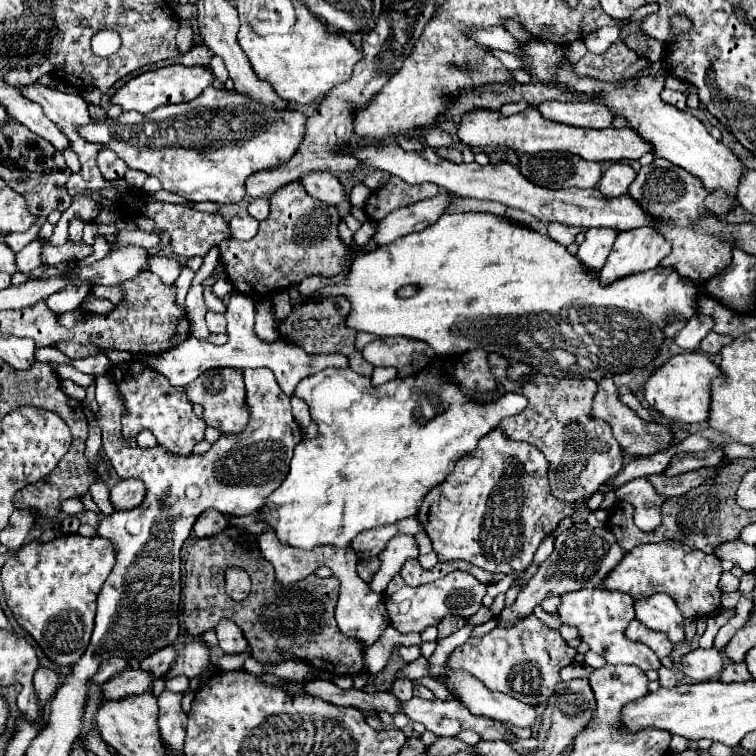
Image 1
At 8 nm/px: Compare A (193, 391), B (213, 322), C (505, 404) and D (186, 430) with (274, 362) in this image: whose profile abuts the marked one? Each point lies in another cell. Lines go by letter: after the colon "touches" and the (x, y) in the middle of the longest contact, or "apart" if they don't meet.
A: touches (214, 368)
B: touches (226, 323)
C: touches (317, 372)
D: touches (164, 376)

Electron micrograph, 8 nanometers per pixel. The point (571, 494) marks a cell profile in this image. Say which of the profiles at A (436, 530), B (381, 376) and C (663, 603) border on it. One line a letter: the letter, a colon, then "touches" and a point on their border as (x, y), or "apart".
A: touches (544, 458)
B: apart
C: apart

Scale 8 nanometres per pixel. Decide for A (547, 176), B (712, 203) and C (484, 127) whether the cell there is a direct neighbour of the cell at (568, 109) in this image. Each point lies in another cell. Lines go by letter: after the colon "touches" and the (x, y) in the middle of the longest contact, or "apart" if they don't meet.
A: apart
B: touches (606, 106)
C: touches (570, 124)

